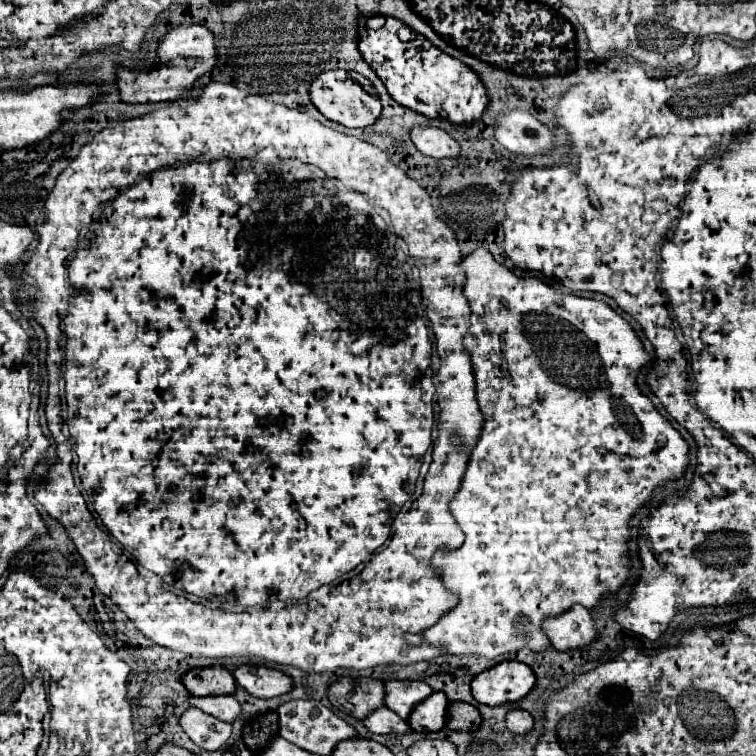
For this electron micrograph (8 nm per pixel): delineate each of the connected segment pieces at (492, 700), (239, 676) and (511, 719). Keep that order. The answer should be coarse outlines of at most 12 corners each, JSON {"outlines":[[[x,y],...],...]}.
{"outlines":[[[502,661],[472,681],[478,703],[518,703],[536,685],[520,661]],[[244,665],[234,679],[250,695],[272,699],[290,693],[292,677]],[[514,709],[506,715],[506,727],[516,735],[534,729],[528,711]]]}

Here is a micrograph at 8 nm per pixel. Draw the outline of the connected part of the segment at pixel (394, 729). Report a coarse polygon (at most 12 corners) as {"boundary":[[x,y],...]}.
{"boundary":[[388,707],[370,713],[362,723],[372,733],[412,731],[408,721]]}

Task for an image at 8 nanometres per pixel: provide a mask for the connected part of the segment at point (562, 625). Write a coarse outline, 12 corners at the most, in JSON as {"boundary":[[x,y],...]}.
{"boundary":[[572,607],[548,619],[546,635],[558,651],[598,639],[590,611]]}

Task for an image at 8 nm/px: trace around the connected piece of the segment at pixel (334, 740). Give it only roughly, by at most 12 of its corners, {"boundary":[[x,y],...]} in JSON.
{"boundary":[[320,701],[278,707],[280,737],[332,755],[358,731]]}

